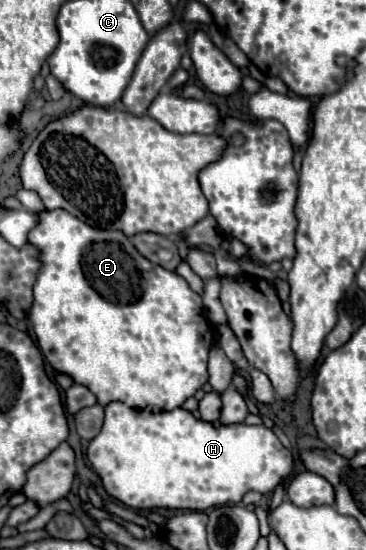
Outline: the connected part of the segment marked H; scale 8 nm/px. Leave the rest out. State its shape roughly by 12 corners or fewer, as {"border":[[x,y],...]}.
{"border":[[106,405],[88,459],[134,509],[272,493],[292,453],[264,425]]}

